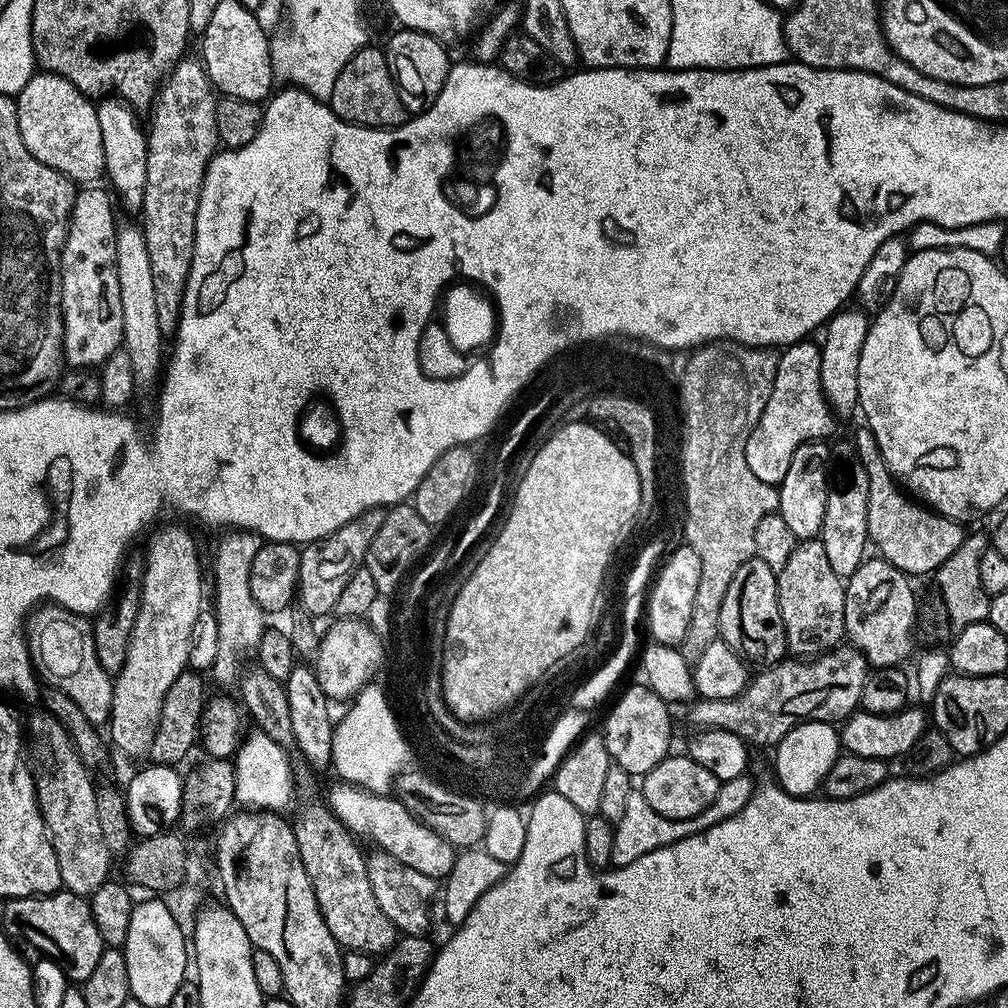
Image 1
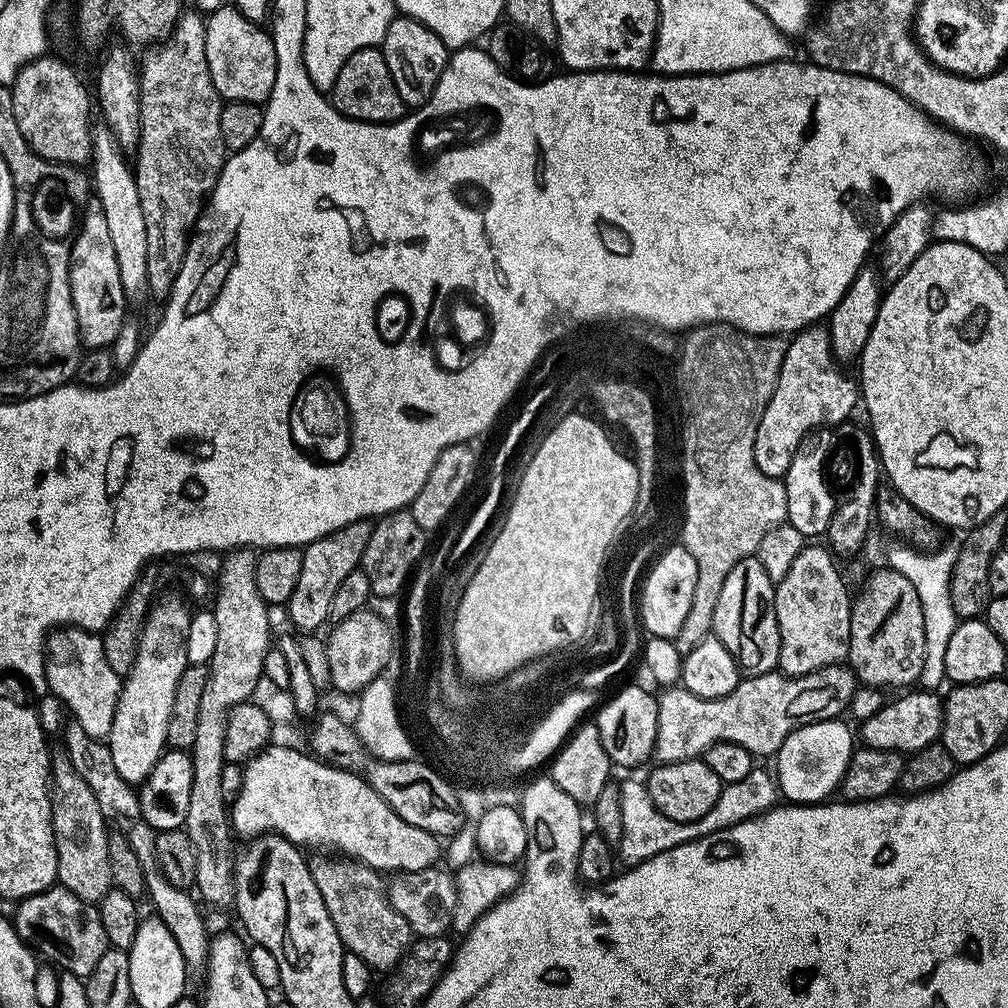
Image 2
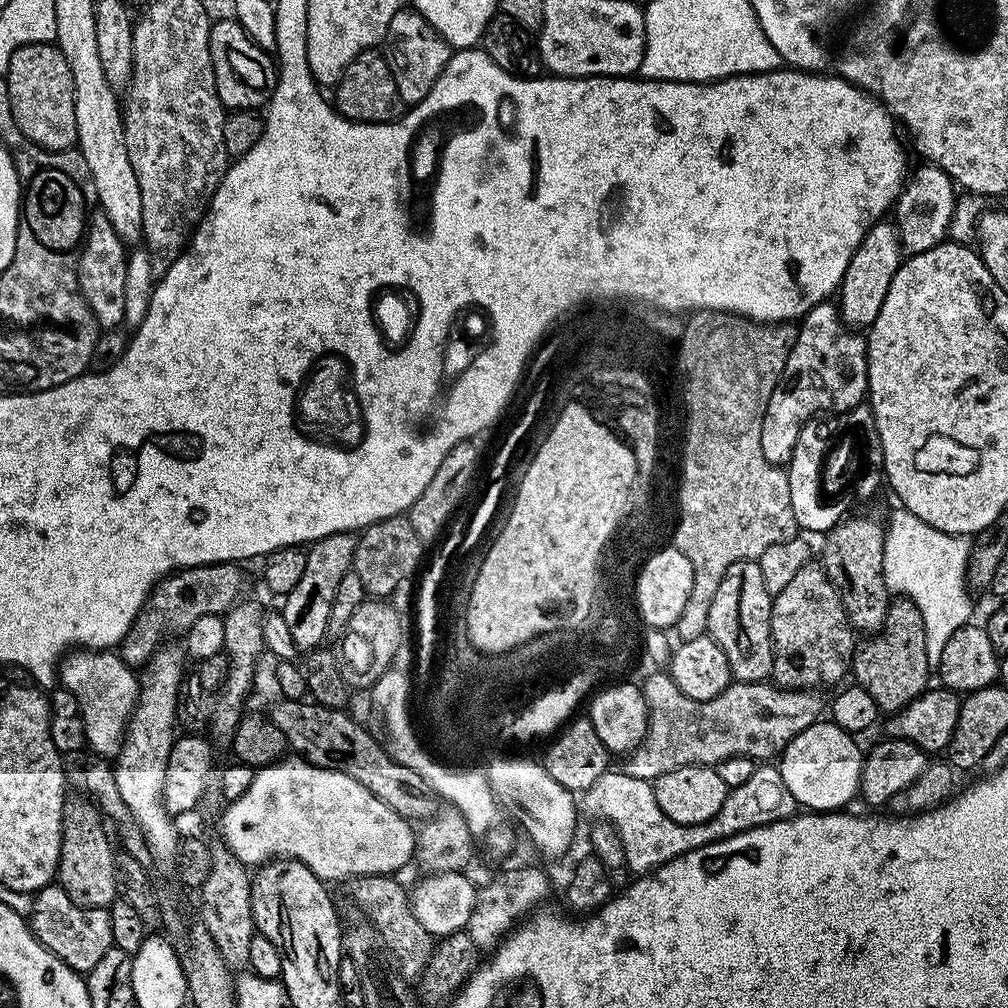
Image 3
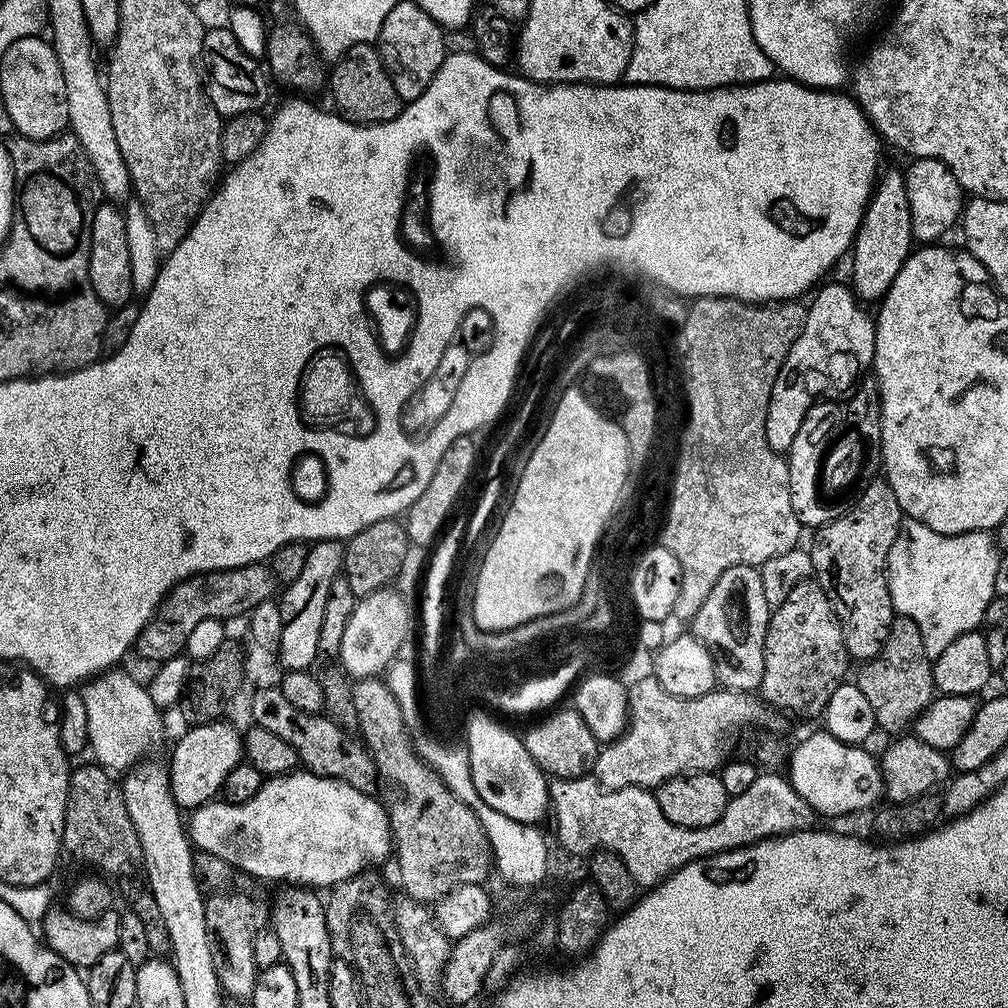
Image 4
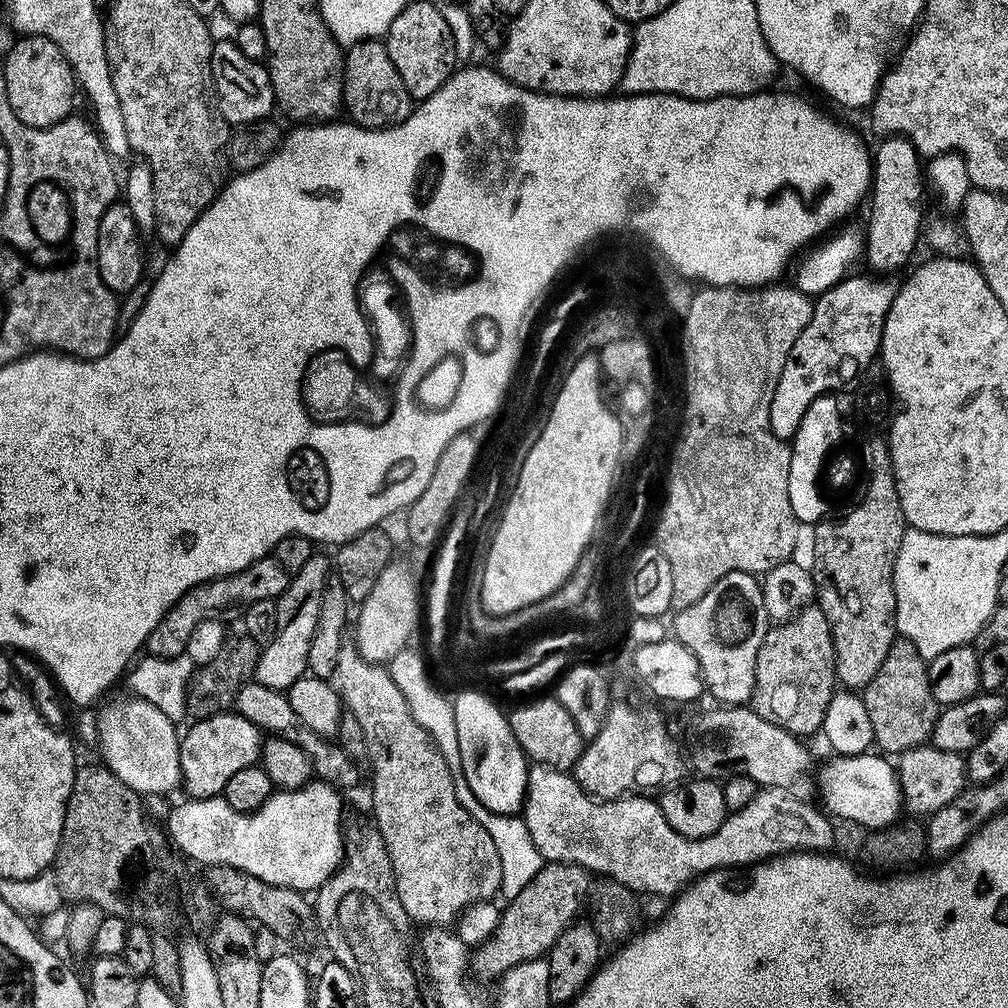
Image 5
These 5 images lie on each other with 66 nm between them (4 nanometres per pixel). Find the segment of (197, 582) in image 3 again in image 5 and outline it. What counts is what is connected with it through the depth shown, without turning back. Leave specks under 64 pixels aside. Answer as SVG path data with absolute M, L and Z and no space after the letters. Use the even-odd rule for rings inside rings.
M269 554L261 556L241 572L231 572L229 576L219 576L186 590L186 594L182 594L182 598L178 598L173 608L160 619L158 626L154 626L154 630L148 636L147 655L158 658L185 655L190 642L190 633L199 624L222 622L225 626L231 625L231 620L239 621L244 612L250 610L250 606L254 606L254 602L276 601L286 590L289 579L290 573L282 570L275 555Z

